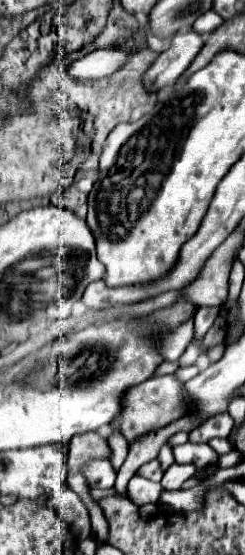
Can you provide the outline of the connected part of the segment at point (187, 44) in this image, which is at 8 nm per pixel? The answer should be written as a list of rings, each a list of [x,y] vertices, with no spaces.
[[[190,29],[184,33],[176,33],[172,37],[170,47],[158,55],[152,67],[144,75],[144,85],[150,91],[160,91],[164,85],[174,85],[178,77],[188,69],[194,57],[200,53],[204,39],[198,31]]]

